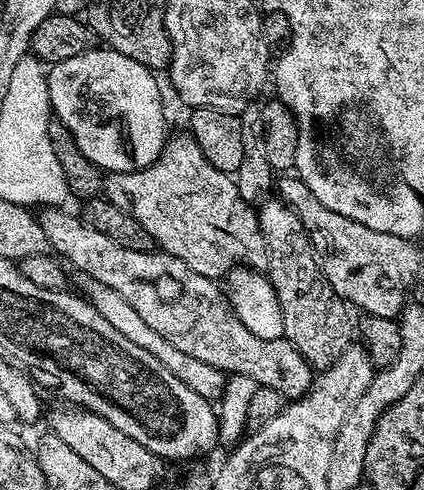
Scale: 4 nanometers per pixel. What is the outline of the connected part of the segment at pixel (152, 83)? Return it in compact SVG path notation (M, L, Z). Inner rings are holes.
M104 45L94 46L92 49L79 53L75 57L67 57L67 61L59 61L52 64L48 68L49 76L49 105L52 114L66 127L68 138L77 144L78 149L83 153L83 157L87 157L102 172L112 173L114 171L138 171L144 167L150 167L158 157L167 142L167 134L165 135L165 111L161 108L161 87L157 84L157 79L152 70L144 67L139 61L135 61L131 57L127 57L123 53L114 51Z

